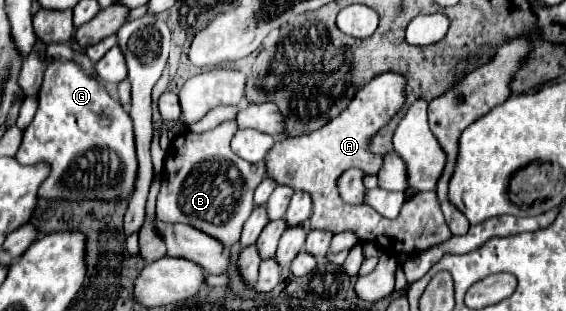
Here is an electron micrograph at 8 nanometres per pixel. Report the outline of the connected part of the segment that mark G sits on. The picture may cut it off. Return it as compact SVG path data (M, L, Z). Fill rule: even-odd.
M72 61L52 63L44 73L44 81L38 91L38 111L34 115L34 121L24 129L24 139L16 153L16 159L18 163L24 165L38 161L48 161L52 165L50 177L40 187L40 197L44 199L82 201L82 199L130 197L136 181L136 153L130 115L108 93L102 81L84 73L76 63Z

